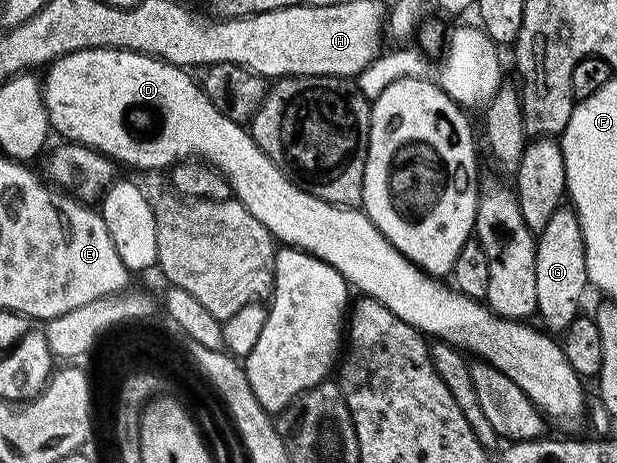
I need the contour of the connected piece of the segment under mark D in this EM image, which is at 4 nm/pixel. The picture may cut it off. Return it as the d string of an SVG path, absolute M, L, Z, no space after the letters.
M99 47L89 51L75 51L54 59L47 64L42 75L42 90L44 104L48 110L48 122L51 130L56 131L64 141L80 143L92 147L101 154L107 155L113 163L128 167L137 167L140 171L160 171L171 169L181 161L188 161L191 155L197 155L197 160L206 161L207 166L223 175L228 182L231 194L239 199L242 205L272 234L273 239L285 247L294 247L297 251L320 259L330 265L348 283L349 288L360 290L361 296L376 299L390 313L394 313L406 325L425 337L441 343L450 343L453 347L477 360L489 363L498 369L549 420L576 419L584 411L584 387L581 376L570 369L570 361L566 361L566 353L559 342L556 343L551 334L545 333L539 326L519 319L503 319L495 315L479 299L471 299L455 287L439 278L427 275L421 267L416 267L386 237L374 224L368 220L363 210L352 205L327 203L310 192L302 190L292 182L262 153L260 146L253 141L251 134L241 124L230 121L204 96L203 86L191 79L189 72L163 59L155 59L153 55L139 55L137 51L119 51L113 47Z

